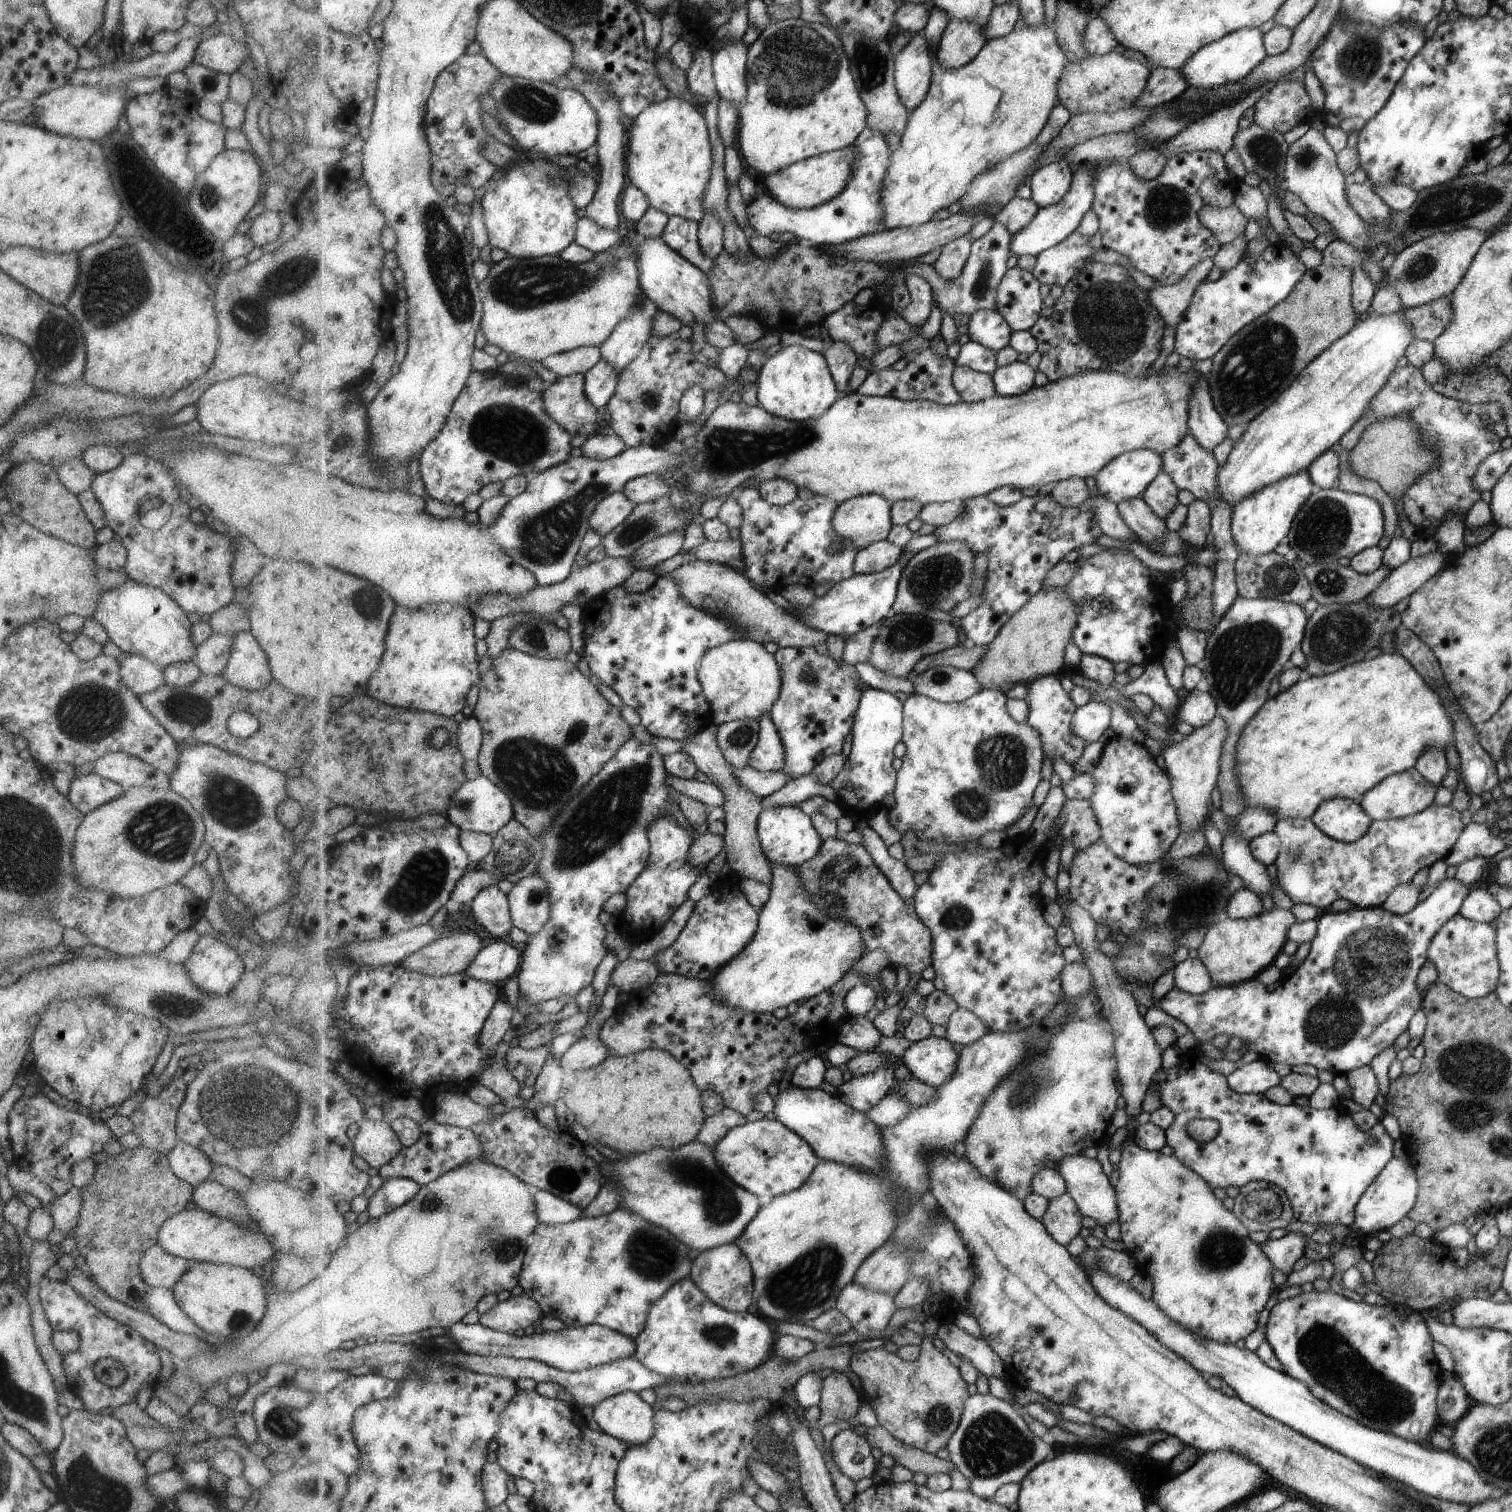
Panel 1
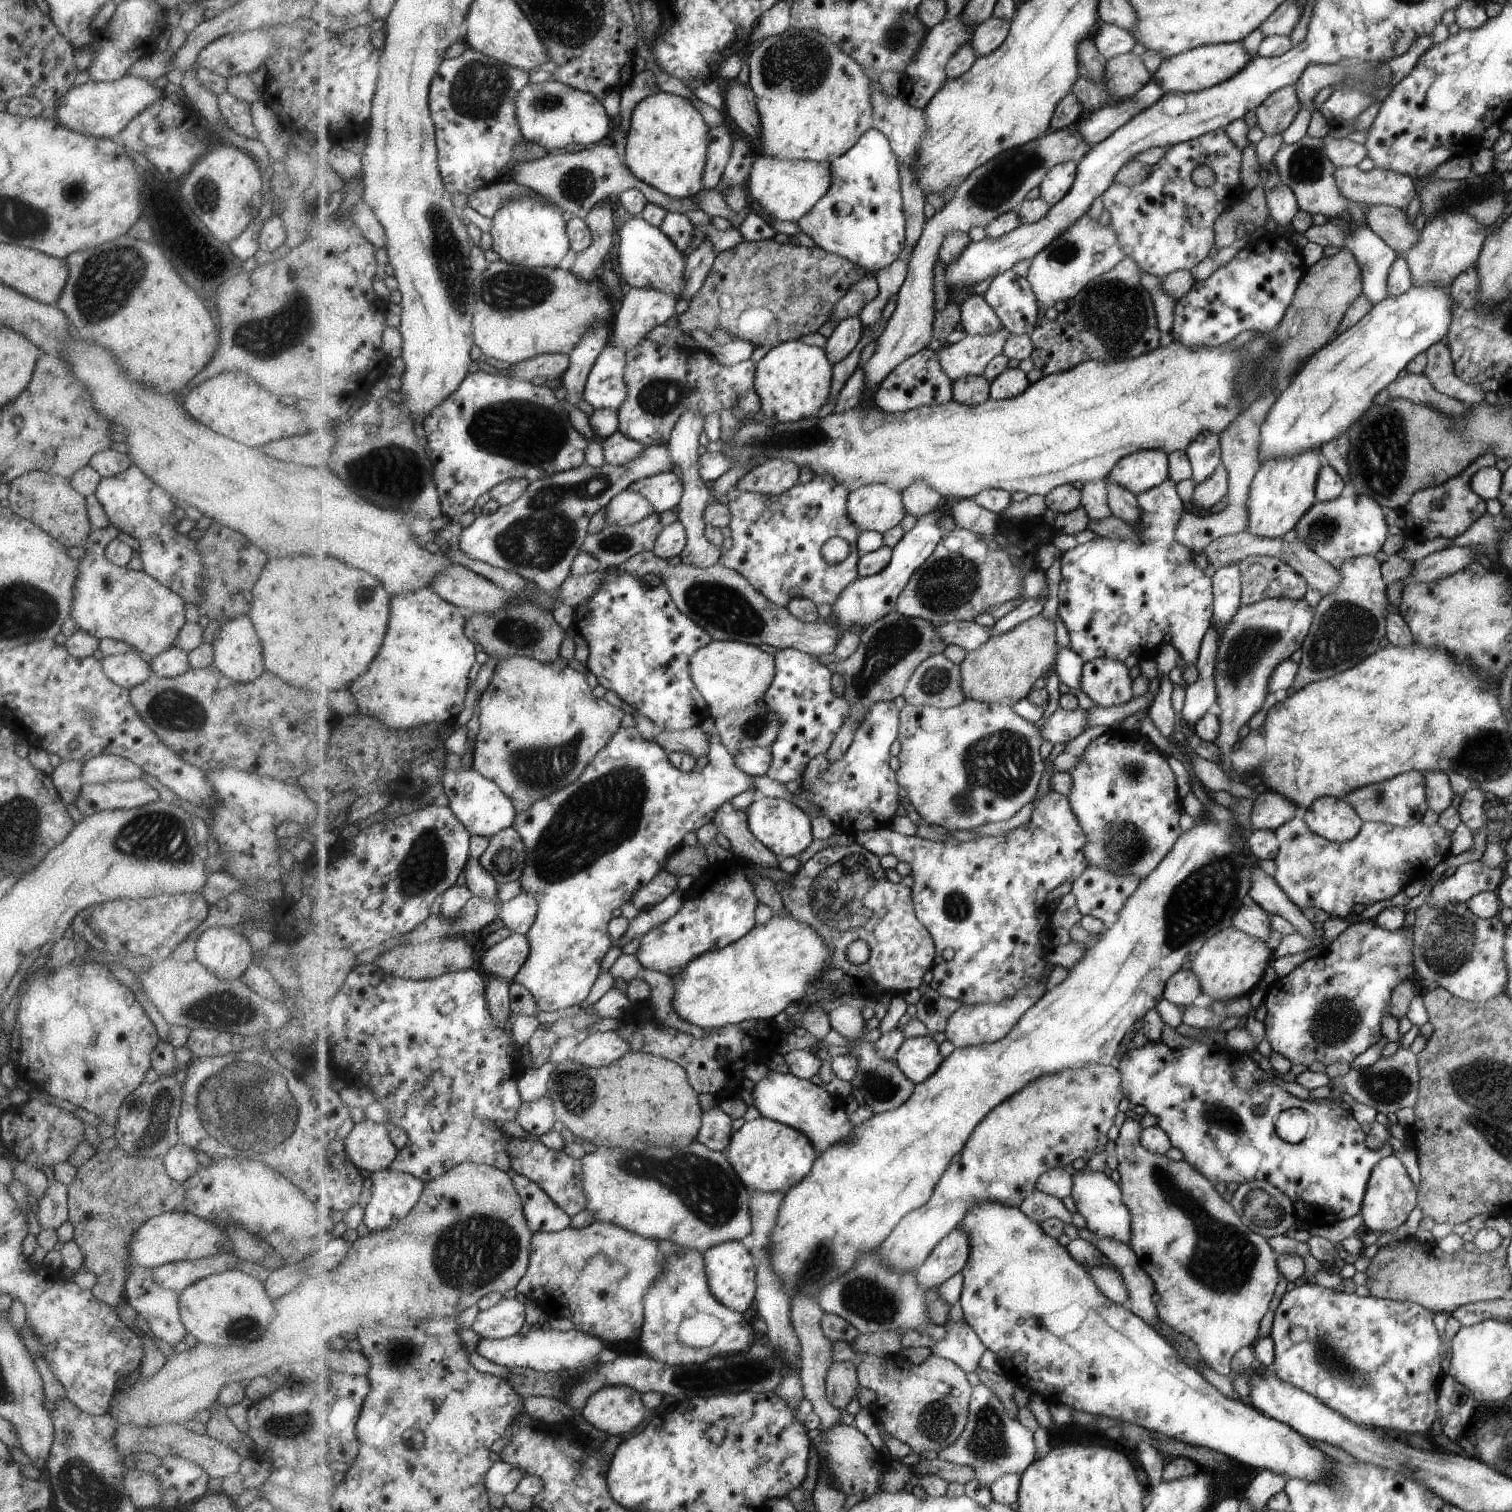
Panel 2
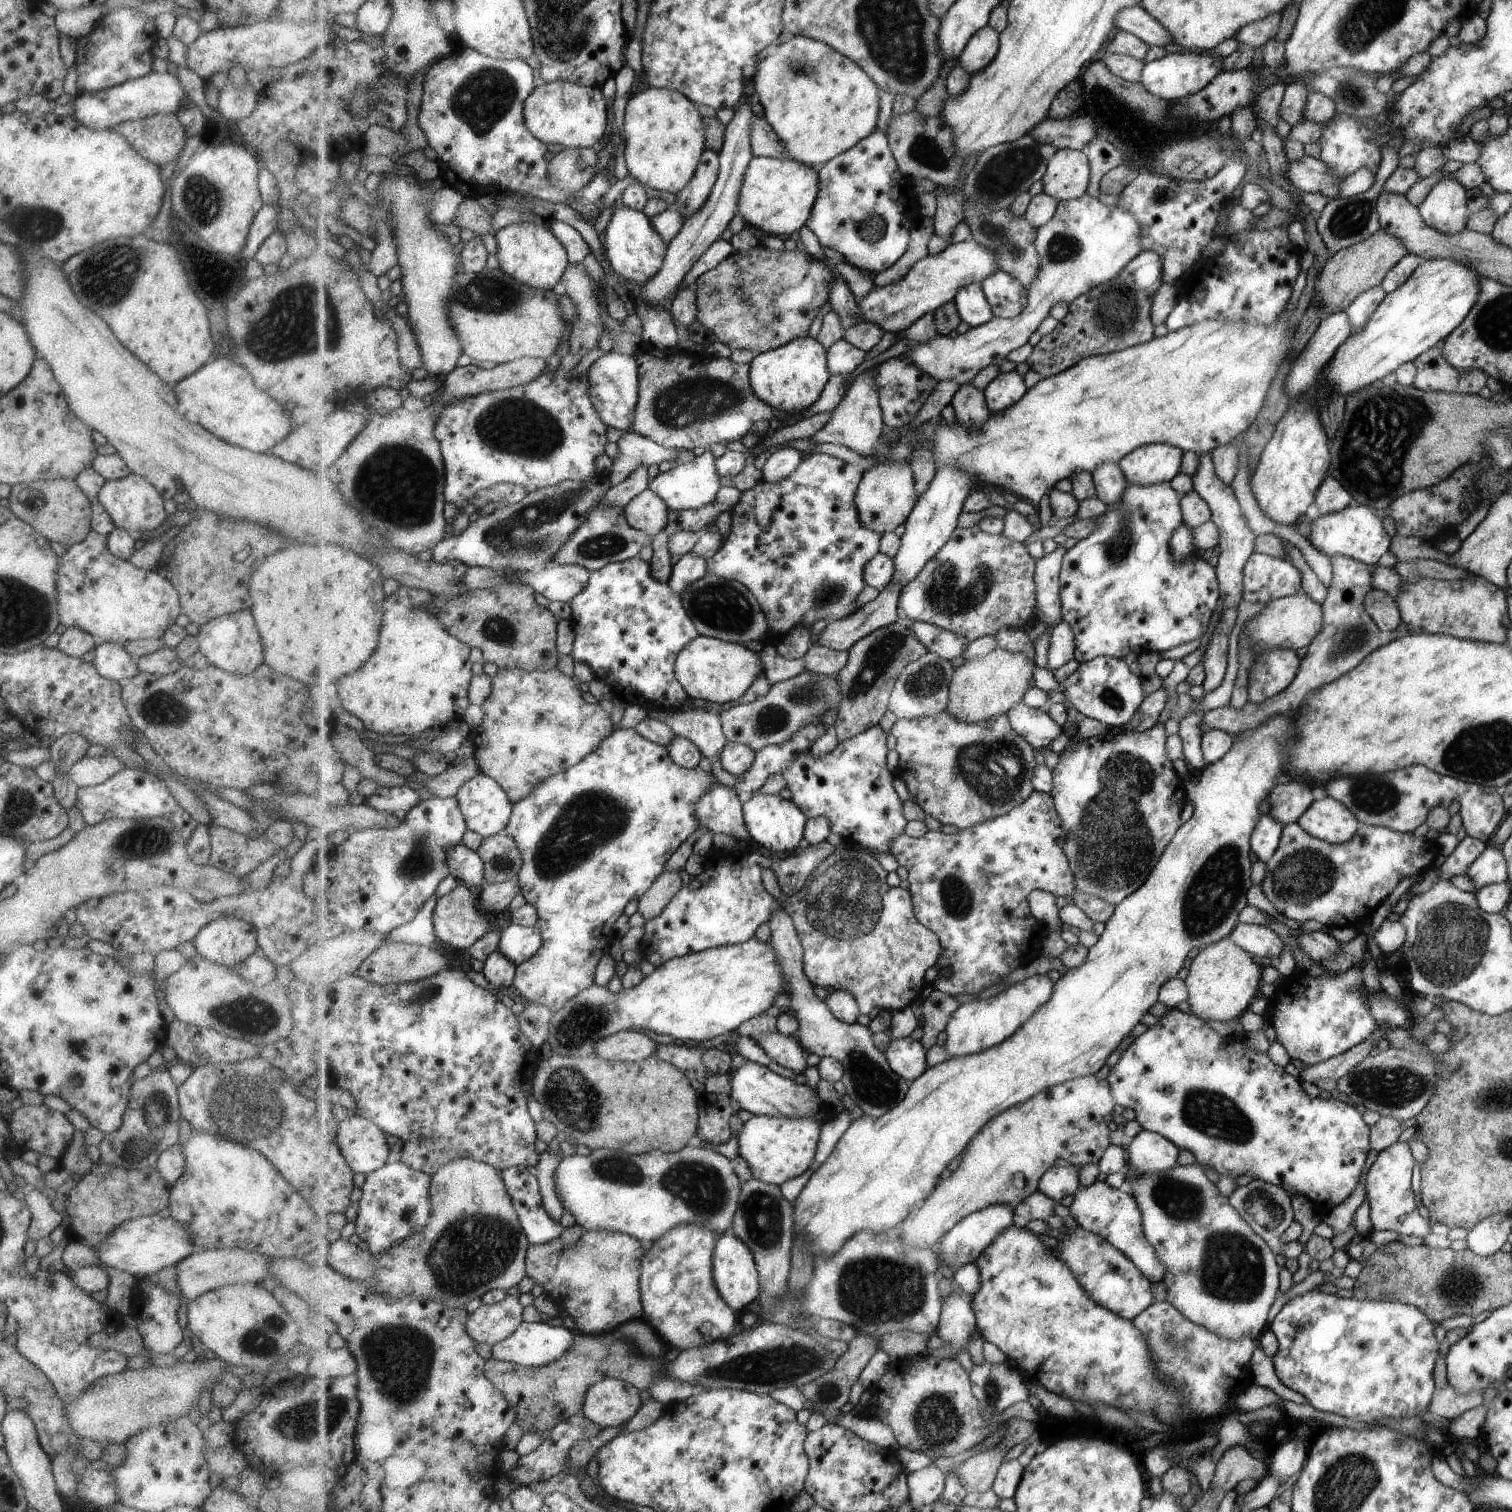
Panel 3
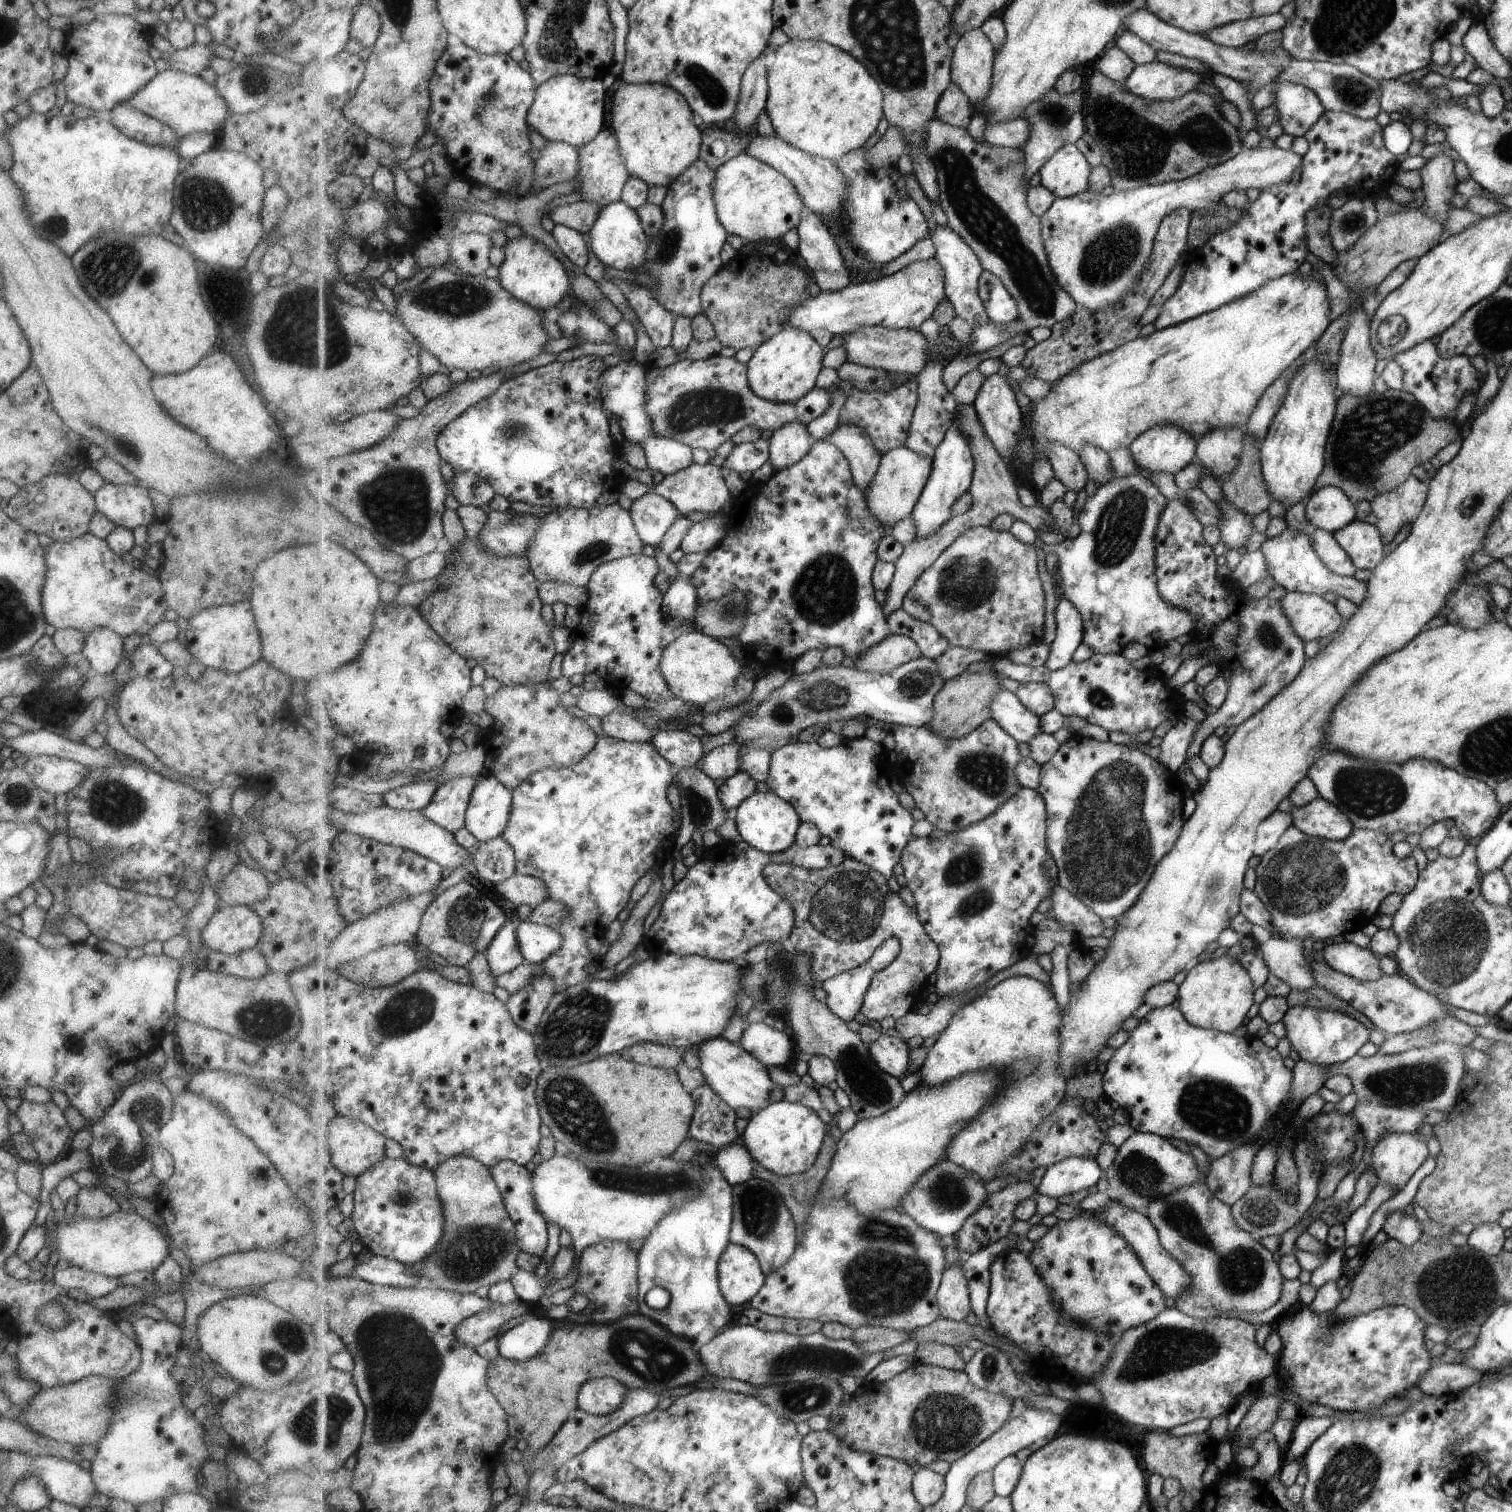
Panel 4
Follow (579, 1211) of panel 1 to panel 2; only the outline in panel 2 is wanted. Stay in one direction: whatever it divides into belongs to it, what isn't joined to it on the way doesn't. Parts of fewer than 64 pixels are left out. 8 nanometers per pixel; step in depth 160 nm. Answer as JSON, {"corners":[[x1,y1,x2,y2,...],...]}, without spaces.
{"corners":[[512,1173,512,1176,524,1200,524,1211,534,1234,539,1231,560,1231,572,1226,573,1217,566,1214,540,1184,519,1173]]}

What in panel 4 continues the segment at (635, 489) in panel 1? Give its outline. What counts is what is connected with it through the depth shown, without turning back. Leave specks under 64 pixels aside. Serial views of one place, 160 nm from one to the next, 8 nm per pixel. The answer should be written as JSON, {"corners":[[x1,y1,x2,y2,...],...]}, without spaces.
{"corners":[[695,462,679,472,666,476,659,484,654,485,653,490,670,500,683,515,695,511,705,514,719,513,733,497,725,478,720,474,720,467,710,463,702,465]]}

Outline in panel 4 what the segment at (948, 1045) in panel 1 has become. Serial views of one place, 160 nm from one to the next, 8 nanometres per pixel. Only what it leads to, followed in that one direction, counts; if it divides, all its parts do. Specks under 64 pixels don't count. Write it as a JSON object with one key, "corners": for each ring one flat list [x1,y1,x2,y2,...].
{"corners":[[881,1035,879,1040,869,1045,869,1050,882,1071,902,1079,910,1069,911,1049,907,1040,899,1037]]}

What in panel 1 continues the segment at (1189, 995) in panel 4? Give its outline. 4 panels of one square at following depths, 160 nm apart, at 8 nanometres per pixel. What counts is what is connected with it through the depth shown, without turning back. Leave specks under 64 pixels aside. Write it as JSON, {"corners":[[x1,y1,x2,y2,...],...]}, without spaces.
{"corners":[[1273,907,1271,910,1261,909,1259,914,1246,919,1232,919,1223,916,1205,931,1201,944,1196,948,1198,959,1205,965,1213,987,1244,983,1268,966,1286,942,1285,932,1295,918,1289,909]]}

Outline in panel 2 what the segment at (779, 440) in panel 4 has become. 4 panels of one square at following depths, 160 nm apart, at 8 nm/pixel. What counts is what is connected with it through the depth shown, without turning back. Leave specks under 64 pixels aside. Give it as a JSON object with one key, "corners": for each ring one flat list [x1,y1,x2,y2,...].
{"corners":[[773,459,745,473,735,486,742,491,781,496,799,483,799,470,791,461]]}

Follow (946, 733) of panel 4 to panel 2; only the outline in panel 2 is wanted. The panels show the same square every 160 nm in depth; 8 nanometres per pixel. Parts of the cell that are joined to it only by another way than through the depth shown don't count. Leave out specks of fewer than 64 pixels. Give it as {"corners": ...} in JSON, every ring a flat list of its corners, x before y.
{"corners":[[1039,613,1014,629,991,637,983,646,969,651,960,664,967,699,986,703,1003,703,1012,707,1027,699,1039,678,1054,670,1060,651,1057,638,1058,617,1047,618]]}

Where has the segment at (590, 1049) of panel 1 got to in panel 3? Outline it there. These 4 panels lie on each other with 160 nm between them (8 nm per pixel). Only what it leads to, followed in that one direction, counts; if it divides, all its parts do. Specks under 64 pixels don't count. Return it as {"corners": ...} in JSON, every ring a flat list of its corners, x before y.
{"corners":[[619,1031,596,1044,595,1055,608,1061,637,1062,654,1054,657,1043,639,1031]]}

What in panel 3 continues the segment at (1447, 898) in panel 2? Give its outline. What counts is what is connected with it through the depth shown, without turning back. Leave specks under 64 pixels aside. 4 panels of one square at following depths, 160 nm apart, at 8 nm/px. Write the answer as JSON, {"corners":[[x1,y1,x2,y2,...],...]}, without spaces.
{"corners":[[1489,842,1485,843,1483,852,1468,866,1464,872,1472,884,1472,892,1493,883,1507,880,1507,864,1502,851]]}

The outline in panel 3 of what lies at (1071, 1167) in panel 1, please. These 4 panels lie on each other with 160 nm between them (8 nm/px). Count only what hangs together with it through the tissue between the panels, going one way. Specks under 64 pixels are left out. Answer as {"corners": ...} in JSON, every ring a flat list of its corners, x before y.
{"corners":[[1098,1177,1094,1183,1076,1192,1070,1209,1079,1226,1105,1237,1115,1248,1121,1249,1152,1284,1163,1280,1167,1270,1144,1235,1140,1209,1130,1194,1109,1186,1102,1177]]}

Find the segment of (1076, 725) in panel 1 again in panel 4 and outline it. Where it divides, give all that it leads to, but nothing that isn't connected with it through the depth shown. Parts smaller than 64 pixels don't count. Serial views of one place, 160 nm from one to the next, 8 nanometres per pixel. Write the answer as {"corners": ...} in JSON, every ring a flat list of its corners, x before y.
{"corners":[[999,691,991,703,992,718,1019,742,1029,744,1044,732,1041,717,1031,712,1016,693]]}

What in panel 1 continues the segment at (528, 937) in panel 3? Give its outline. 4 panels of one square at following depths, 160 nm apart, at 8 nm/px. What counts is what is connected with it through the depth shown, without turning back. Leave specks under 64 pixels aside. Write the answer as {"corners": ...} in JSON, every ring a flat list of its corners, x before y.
{"corners":[[498,939,487,945,476,959,464,970,468,977,490,983,515,977,520,972,524,951,511,940]]}

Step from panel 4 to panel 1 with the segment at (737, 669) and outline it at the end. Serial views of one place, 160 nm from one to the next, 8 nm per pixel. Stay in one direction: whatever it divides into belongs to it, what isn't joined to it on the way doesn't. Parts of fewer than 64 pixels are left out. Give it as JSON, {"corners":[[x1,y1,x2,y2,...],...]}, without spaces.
{"corners":[[739,639,712,648,699,665,698,675,718,726,739,719,760,720,763,715,770,715,773,705,780,699,783,680,776,655,753,639]]}

